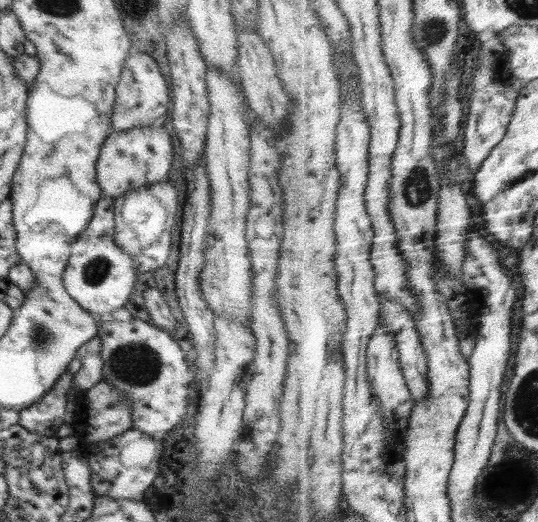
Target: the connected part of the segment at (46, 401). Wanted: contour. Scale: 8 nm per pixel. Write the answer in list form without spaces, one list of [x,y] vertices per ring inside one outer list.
[[[70,366],[38,402],[19,411],[18,424],[37,435],[56,436],[64,423],[68,391],[72,389],[75,366]]]

